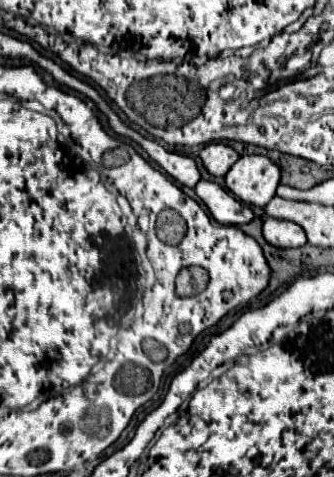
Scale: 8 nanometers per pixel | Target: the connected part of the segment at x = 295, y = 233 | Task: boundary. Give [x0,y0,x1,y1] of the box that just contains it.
[263,219,307,249]

